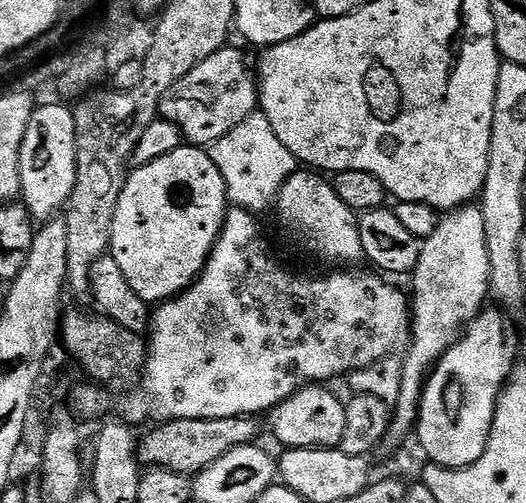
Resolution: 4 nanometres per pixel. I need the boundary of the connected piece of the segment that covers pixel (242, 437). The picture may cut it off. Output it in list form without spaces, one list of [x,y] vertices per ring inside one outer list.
[[[254,416],[226,417],[225,419],[181,419],[156,424],[147,434],[142,434],[137,445],[140,466],[168,469],[174,473],[194,475],[205,467],[217,463],[221,455],[233,451],[233,447],[250,445],[256,440],[259,425]]]

